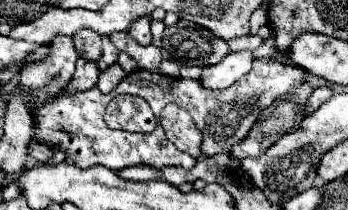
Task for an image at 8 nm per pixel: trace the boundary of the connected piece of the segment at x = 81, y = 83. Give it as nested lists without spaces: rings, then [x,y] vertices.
[[[78,58],[76,62],[76,72],[74,78],[68,82],[66,92],[82,92],[82,90],[90,90],[96,82],[98,82],[98,64],[96,62],[88,62],[84,58]]]

